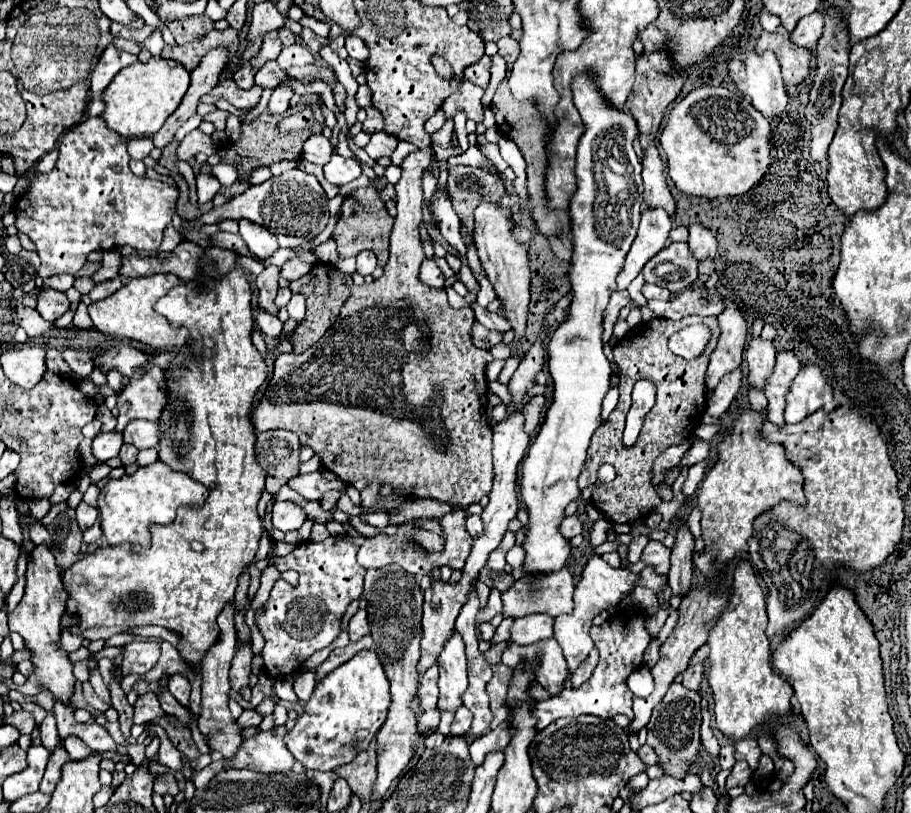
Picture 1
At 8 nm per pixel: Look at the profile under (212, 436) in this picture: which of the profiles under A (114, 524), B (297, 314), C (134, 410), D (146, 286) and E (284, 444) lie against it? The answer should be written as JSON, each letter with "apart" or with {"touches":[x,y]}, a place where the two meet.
{"A":{"touches":[175,513]},"B":"apart","C":{"touches":[167,395]},"D":{"touches":[168,319]},"E":{"touches":[258,462]}}

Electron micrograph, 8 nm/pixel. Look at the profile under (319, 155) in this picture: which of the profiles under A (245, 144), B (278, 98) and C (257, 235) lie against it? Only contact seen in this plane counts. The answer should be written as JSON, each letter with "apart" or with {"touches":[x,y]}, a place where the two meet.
{"A":{"touches":[302,148]},"B":"apart","C":"apart"}

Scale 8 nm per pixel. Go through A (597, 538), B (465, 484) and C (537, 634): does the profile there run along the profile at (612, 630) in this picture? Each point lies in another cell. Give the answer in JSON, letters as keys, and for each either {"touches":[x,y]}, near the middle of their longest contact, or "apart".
{"A":"apart","B":"apart","C":"apart"}

